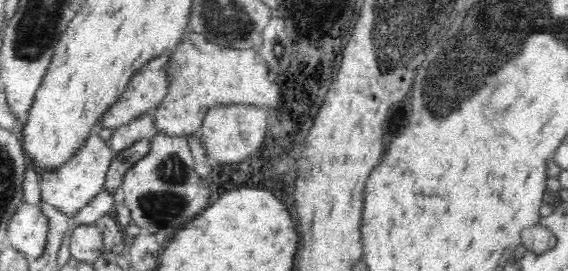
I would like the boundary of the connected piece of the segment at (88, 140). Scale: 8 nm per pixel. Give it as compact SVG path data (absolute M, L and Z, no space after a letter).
M97 131L91 132L77 147L77 150L60 165L40 174L40 195L44 202L54 205L70 217L74 217L92 197L103 189L105 175L114 153L108 142L100 138Z

